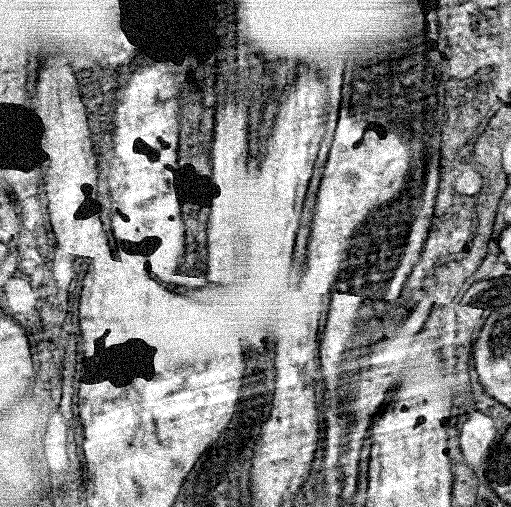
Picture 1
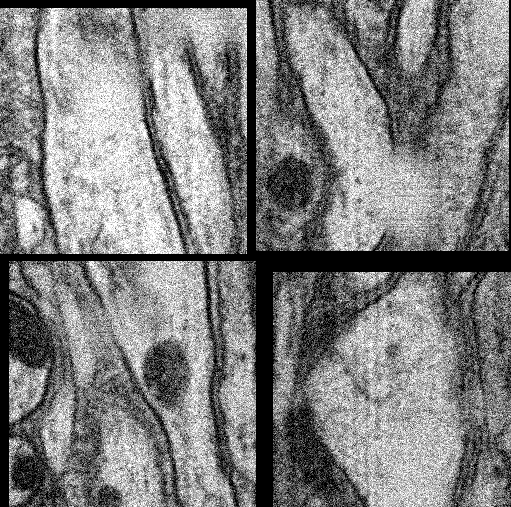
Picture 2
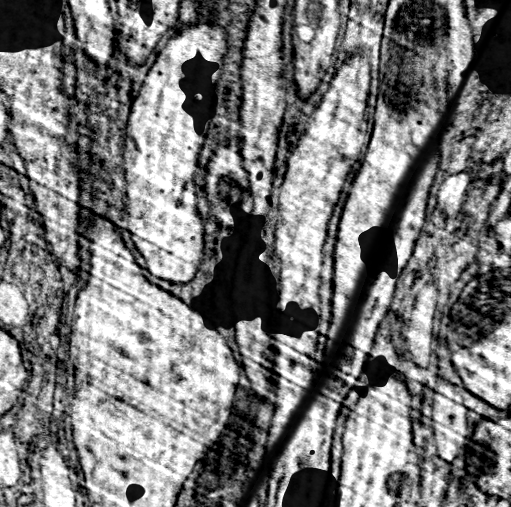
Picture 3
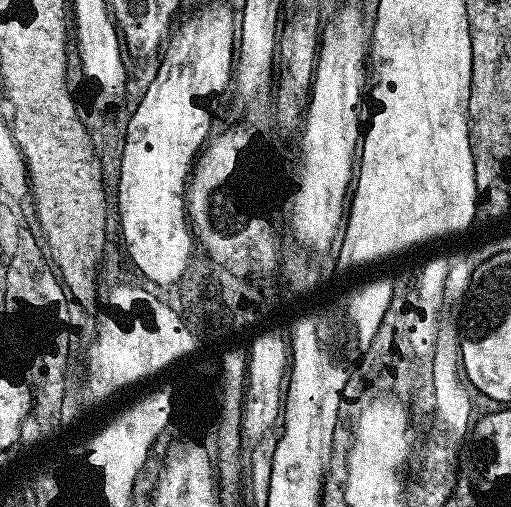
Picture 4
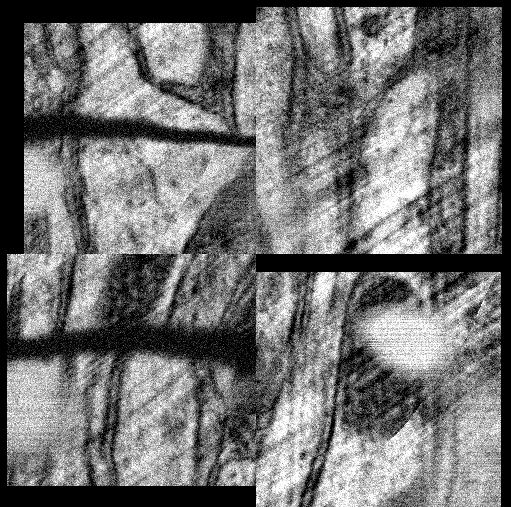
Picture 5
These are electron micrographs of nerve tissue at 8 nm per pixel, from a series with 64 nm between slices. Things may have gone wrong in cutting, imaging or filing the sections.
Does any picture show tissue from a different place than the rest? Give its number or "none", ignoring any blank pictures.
none

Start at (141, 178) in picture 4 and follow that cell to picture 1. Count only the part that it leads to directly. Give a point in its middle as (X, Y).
(146, 193)

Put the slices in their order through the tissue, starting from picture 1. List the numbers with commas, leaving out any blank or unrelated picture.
1, 5, 3, 2, 4

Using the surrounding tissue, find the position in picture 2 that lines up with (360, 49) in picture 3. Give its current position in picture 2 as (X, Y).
(162, 43)

